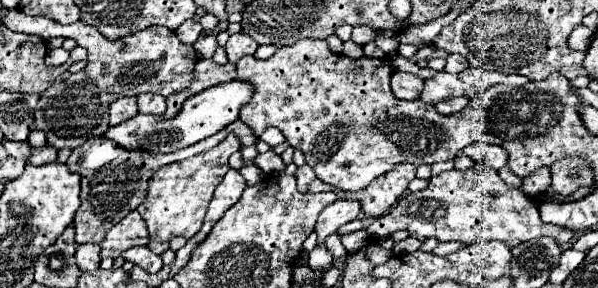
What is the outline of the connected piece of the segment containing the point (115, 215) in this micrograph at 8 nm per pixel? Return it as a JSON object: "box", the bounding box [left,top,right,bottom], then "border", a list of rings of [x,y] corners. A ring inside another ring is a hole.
{"box":[66,121,258,243],"border":[[[234,121],[230,127],[224,127],[222,131],[218,131],[216,135],[198,141],[196,145],[178,149],[176,153],[158,153],[158,155],[150,155],[150,151],[122,151],[122,147],[118,147],[116,143],[110,143],[104,137],[98,139],[88,139],[82,147],[78,147],[78,151],[72,151],[66,165],[70,169],[74,169],[76,173],[80,173],[82,177],[82,205],[74,215],[74,229],[76,229],[76,243],[100,243],[106,235],[106,231],[118,223],[122,217],[126,217],[132,209],[136,209],[146,193],[148,193],[148,179],[152,177],[152,173],[168,163],[174,161],[182,161],[186,157],[192,157],[196,153],[204,153],[206,149],[212,149],[218,141],[222,141],[228,133],[232,133],[240,139],[242,147],[254,145],[258,141],[258,137],[250,131],[250,127],[246,127],[246,123],[242,121]]]}

